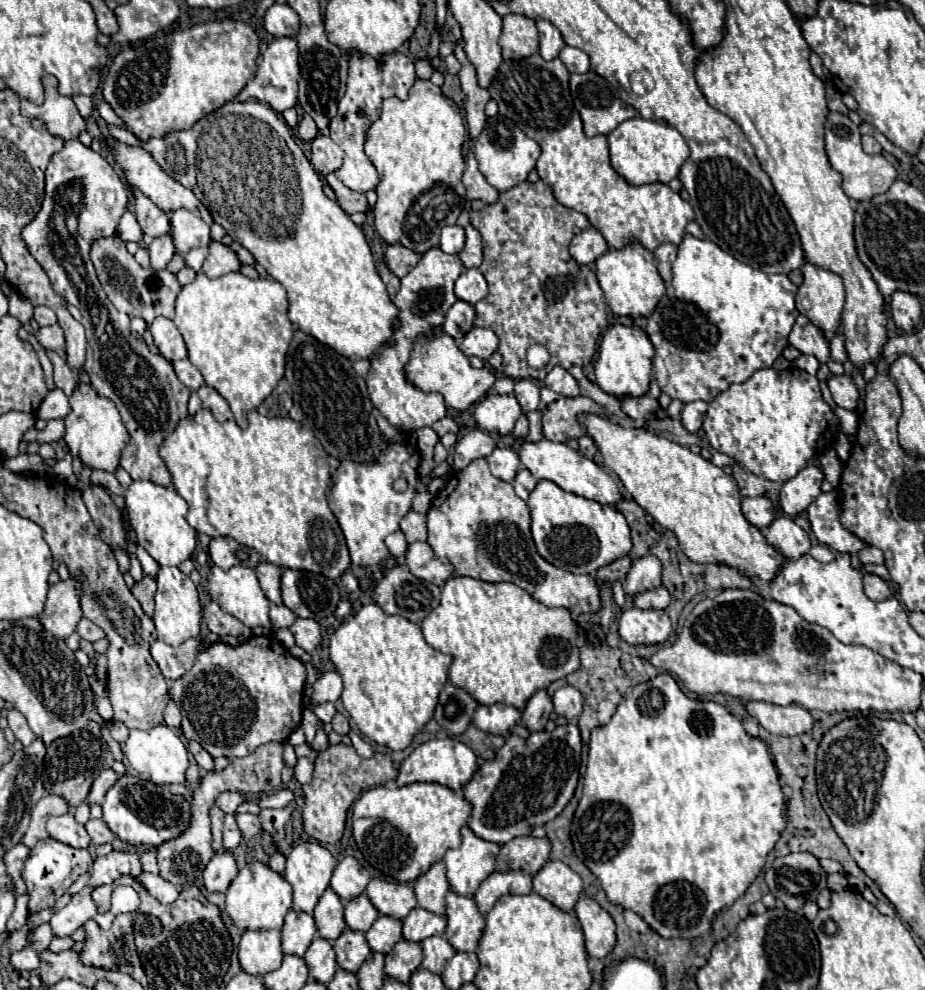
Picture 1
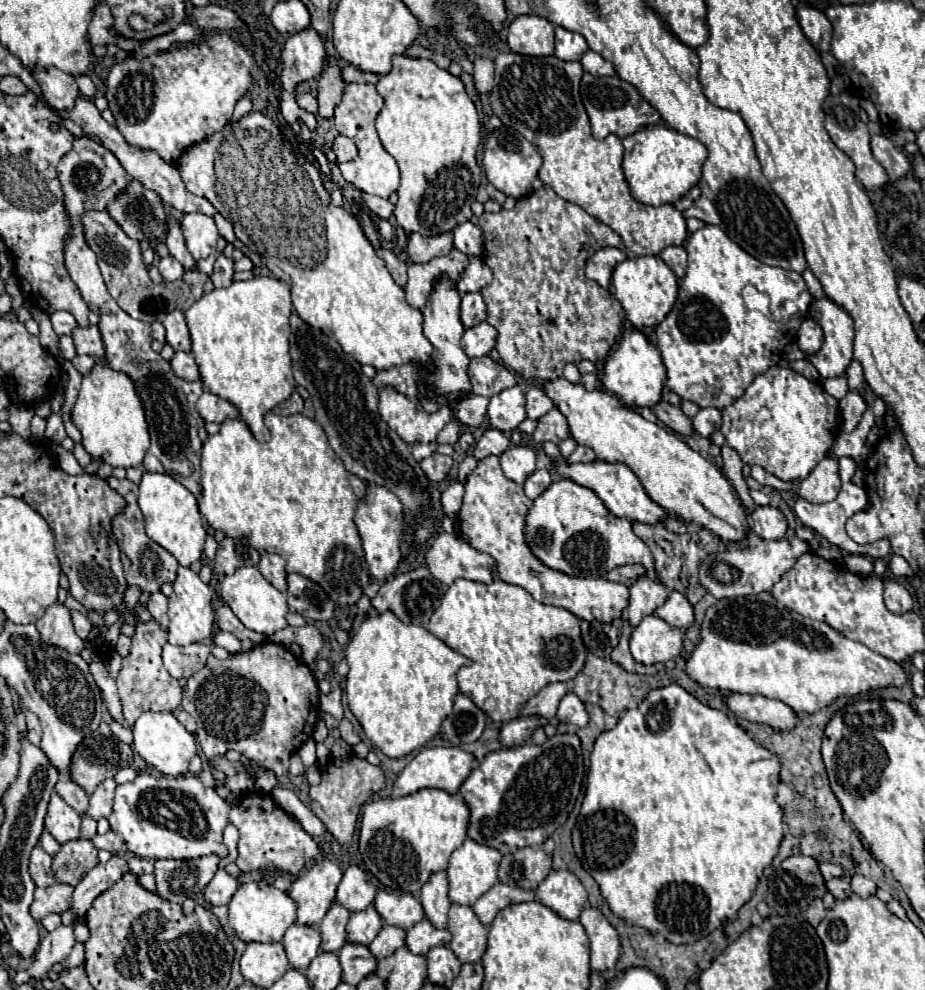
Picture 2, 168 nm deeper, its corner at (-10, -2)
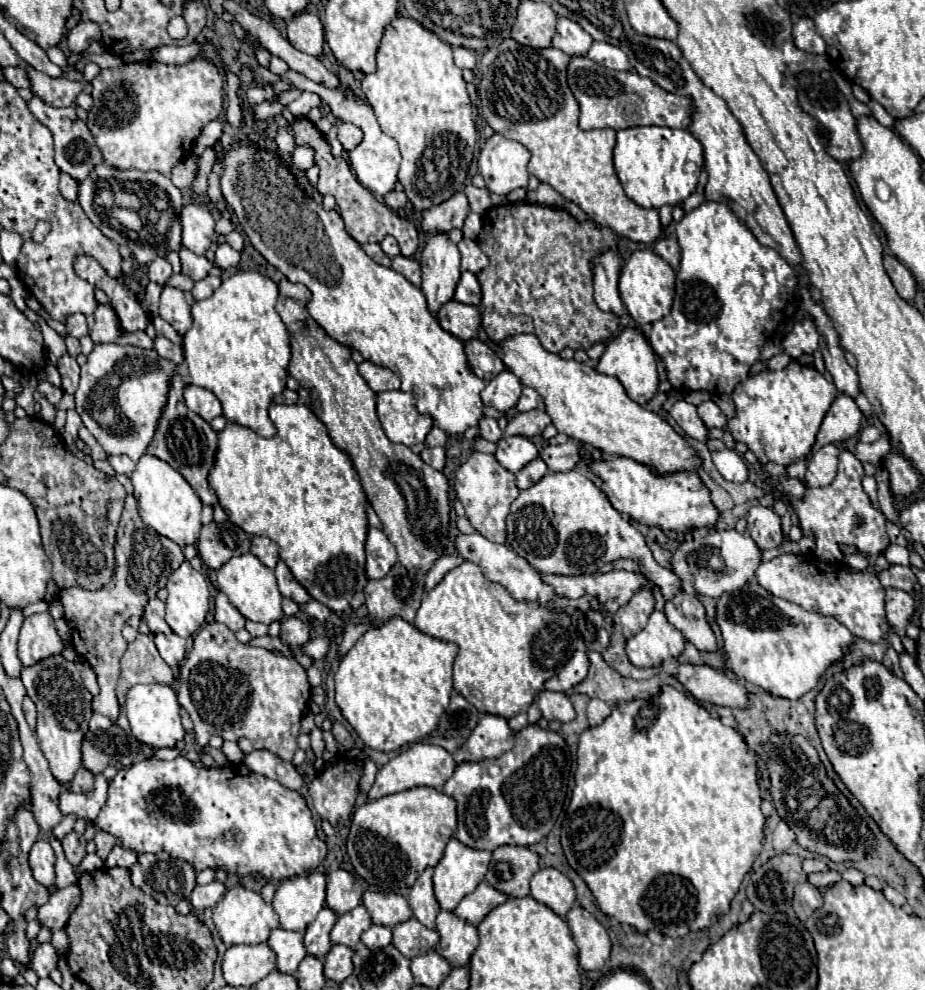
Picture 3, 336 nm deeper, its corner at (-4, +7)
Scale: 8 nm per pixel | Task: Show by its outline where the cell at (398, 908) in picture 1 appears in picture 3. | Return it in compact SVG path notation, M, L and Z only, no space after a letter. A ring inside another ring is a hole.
M364 892L362 898L364 906L368 908L372 922L394 928L400 922L412 918L412 908L402 894L396 892Z

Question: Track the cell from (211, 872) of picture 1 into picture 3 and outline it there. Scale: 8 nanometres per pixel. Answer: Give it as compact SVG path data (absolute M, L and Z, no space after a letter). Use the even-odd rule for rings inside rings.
M212 880L210 884L196 886L196 888L192 890L190 904L194 906L194 910L202 912L204 908L212 908L212 906L216 906L218 900L224 896L224 892L226 892L224 882L220 882L220 880Z

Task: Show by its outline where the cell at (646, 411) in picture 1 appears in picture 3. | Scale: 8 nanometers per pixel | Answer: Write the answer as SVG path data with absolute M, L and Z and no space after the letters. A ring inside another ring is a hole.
M678 400L678 402L672 404L668 414L678 422L678 426L686 432L686 436L706 442L708 428L704 426L704 422L700 422L700 418L696 414L696 406L692 406L692 404L684 402L684 400Z

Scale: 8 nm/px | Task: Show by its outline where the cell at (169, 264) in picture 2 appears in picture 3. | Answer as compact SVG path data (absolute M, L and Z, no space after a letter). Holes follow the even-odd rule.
M156 258L150 266L148 266L148 278L158 282L158 284L164 284L172 274L172 266L166 258Z

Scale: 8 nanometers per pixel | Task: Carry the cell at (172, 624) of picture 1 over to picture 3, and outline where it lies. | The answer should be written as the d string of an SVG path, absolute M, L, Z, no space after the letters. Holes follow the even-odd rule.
M188 560L174 570L166 582L166 622L174 634L190 638L206 620L210 610L210 592L204 576Z

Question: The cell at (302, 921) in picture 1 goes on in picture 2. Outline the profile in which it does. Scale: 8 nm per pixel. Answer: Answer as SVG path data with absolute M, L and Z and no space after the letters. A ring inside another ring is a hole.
M290 925L286 935L282 937L282 945L288 957L288 965L292 969L304 971L310 961L318 955L320 949L320 933L314 927L308 925Z

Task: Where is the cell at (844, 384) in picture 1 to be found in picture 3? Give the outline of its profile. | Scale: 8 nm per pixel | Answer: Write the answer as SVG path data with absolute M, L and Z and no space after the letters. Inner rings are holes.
M838 394L824 416L820 432L816 436L816 444L824 446L830 442L844 442L858 434L860 424L862 424L862 412L856 406L854 398L848 394Z

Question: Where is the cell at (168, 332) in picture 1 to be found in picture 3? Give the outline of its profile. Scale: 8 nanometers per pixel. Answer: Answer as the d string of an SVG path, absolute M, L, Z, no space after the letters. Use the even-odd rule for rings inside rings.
M166 286L160 296L160 316L180 334L184 336L192 326L190 306L186 304L186 296L182 290Z

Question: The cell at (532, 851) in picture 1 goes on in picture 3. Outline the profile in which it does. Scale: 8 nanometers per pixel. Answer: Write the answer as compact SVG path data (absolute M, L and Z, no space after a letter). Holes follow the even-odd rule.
M500 846L492 852L486 882L510 896L530 894L530 878L540 870L540 856L528 846Z

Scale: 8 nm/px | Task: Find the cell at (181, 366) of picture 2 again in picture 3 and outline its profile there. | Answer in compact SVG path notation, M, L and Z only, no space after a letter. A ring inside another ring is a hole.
M158 336L158 338L154 340L154 348L156 348L156 352L158 352L162 358L166 358L166 360L174 362L176 366L180 366L180 364L184 362L182 346L180 346L180 344L170 342L170 340L168 340L168 338L164 338L164 336Z

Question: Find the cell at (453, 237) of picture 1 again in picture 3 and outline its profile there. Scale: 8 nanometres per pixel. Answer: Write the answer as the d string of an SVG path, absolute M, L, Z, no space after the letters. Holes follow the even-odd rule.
M470 212L470 214L466 216L466 220L464 220L462 234L464 234L464 238L476 240L476 236L478 236L480 228L482 228L482 216L480 216L480 214L474 214L474 212Z

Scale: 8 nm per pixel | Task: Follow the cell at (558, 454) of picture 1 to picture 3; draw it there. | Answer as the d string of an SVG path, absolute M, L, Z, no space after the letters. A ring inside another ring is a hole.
M608 456L600 462L588 460L586 468L588 474L594 478L596 486L610 500L610 504L620 514L626 514L640 524L658 526L662 530L686 532L690 528L708 528L718 520L718 510L710 502L710 492L696 472L656 476L650 472L648 466L624 456Z

